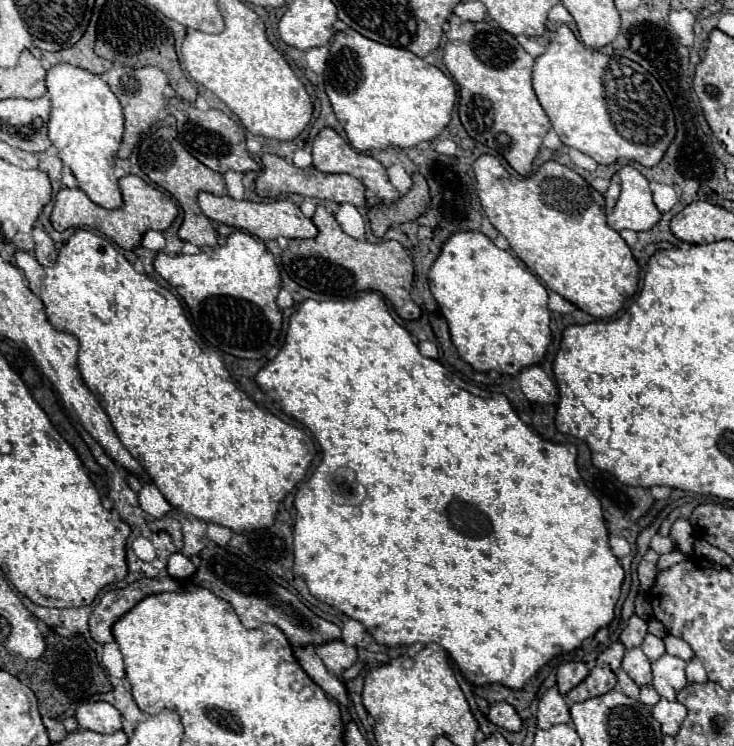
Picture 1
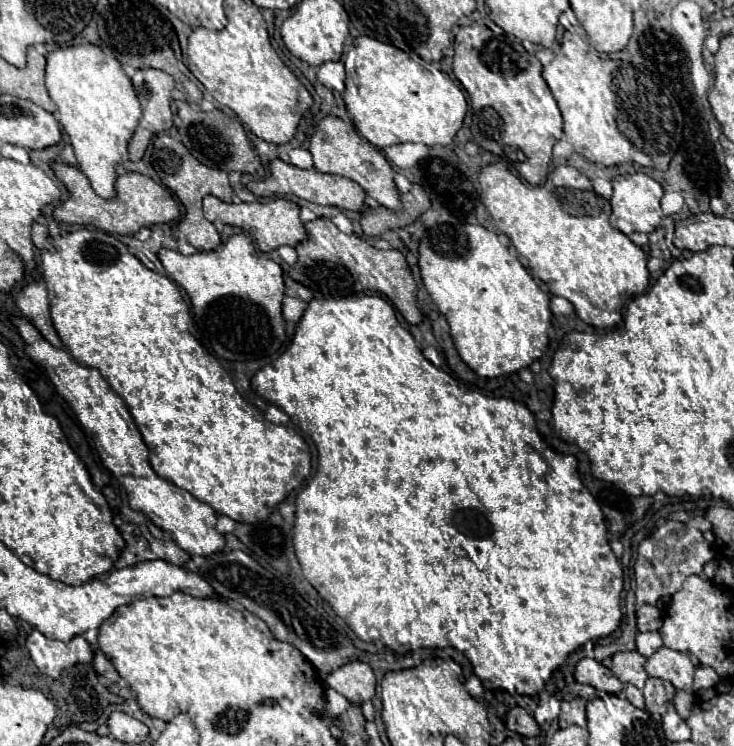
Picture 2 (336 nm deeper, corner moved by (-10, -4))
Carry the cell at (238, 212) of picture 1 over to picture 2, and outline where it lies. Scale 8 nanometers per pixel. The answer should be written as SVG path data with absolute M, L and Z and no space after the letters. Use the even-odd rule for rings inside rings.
M206 196L204 198L204 216L214 222L214 220L222 220L224 224L230 224L230 226L238 226L242 230L246 230L254 242L258 244L258 248L262 252L270 252L270 250L276 250L284 244L288 246L296 246L298 242L306 240L308 234L306 234L306 228L304 228L304 222L300 220L300 206L286 200L286 198L276 198L272 202L240 202L240 204L226 204L222 202L220 198L216 196Z

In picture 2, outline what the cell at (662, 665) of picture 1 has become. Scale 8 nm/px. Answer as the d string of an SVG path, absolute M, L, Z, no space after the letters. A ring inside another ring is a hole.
M662 646L654 656L648 658L644 668L652 678L662 678L670 682L676 690L692 692L694 664L690 662L688 654Z

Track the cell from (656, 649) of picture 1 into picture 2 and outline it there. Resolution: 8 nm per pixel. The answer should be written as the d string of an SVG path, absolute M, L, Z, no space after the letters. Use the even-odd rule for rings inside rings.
M638 632L638 636L636 636L636 650L642 654L642 656L646 656L646 658L650 658L658 648L662 648L664 644L662 644L662 638L660 638L660 634L658 632Z

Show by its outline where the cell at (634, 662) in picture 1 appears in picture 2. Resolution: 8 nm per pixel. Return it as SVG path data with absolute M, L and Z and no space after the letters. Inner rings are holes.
M618 652L612 658L614 666L612 672L618 676L618 680L634 684L636 688L644 688L644 682L648 680L648 674L644 670L646 658L638 652Z

